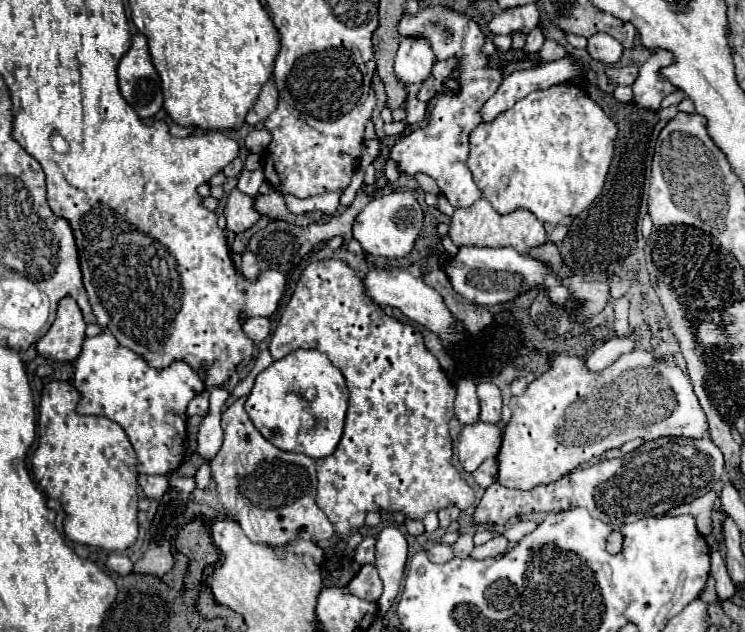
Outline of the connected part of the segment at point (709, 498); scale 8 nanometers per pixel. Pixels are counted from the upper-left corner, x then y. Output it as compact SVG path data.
M708 491L704 497L698 497L690 503L678 505L674 507L674 511L666 513L666 515L692 515L696 519L696 529L700 535L710 535L712 529L712 521L710 521L710 513L712 513L712 505L714 505L716 493Z

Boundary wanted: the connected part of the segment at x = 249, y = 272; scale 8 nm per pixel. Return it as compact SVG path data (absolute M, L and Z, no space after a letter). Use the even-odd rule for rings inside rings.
M244 251L244 253L242 253L242 265L240 265L240 271L242 271L244 277L248 277L248 279L256 279L256 277L258 277L260 267L258 267L256 255L254 255L252 251Z

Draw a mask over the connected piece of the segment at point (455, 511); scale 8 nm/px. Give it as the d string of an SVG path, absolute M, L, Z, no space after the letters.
M454 505L440 509L440 511L438 511L438 517L440 517L440 527L442 527L442 529L446 529L452 521L456 521L456 519L458 519L458 515L460 515L460 509L458 509L458 507L454 507Z

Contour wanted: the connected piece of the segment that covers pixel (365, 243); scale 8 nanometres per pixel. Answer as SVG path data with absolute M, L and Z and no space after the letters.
M392 191L388 195L376 197L358 213L358 217L354 219L352 235L362 245L364 253L368 253L368 255L400 259L410 253L410 249L420 233L422 221L424 221L424 213L422 213L422 207L418 205L414 193L412 191Z

